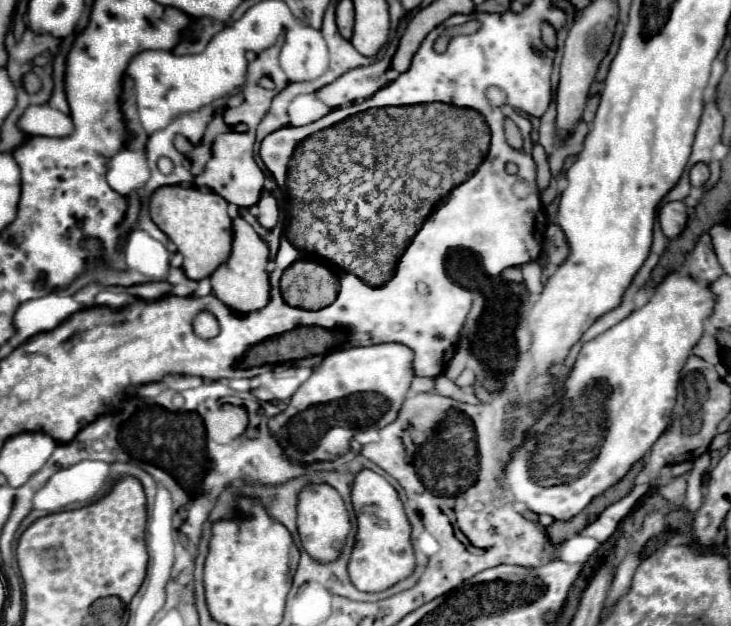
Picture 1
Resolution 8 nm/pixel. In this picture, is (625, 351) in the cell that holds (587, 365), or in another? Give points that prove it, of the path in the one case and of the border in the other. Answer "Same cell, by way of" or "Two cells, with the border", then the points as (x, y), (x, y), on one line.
Same cell, by way of (606, 352)

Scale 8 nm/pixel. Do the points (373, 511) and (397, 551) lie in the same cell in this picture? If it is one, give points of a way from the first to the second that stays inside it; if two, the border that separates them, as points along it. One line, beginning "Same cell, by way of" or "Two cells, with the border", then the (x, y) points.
Same cell, by way of (396, 522)

